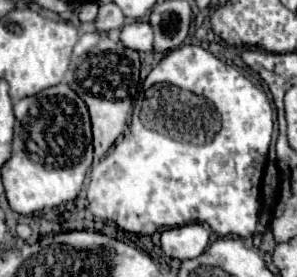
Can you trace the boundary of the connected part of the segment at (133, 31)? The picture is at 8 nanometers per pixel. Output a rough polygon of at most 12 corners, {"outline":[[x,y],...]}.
{"outline":[[145,20],[123,26],[121,42],[153,50],[153,26]]}

